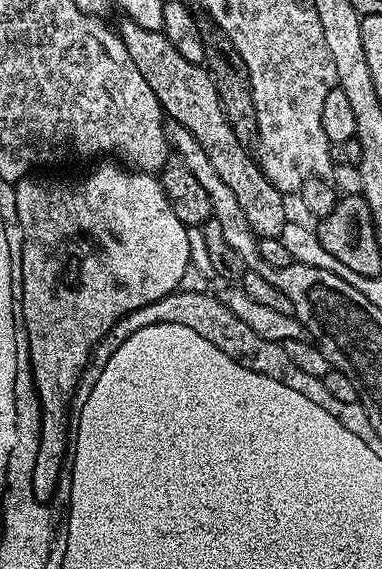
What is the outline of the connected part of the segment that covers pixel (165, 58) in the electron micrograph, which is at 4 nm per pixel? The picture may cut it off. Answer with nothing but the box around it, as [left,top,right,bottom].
[115,16,287,239]

